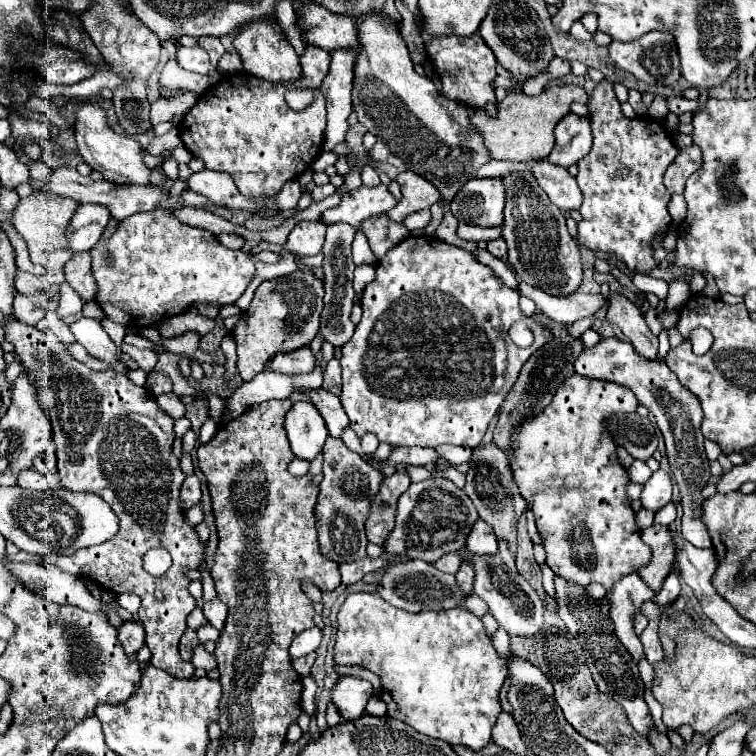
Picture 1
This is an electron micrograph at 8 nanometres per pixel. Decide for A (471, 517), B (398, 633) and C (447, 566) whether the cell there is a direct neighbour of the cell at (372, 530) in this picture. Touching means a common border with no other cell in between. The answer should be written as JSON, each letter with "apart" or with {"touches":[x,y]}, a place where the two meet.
{"A":{"touches":[396,513]},"B":"apart","C":"apart"}

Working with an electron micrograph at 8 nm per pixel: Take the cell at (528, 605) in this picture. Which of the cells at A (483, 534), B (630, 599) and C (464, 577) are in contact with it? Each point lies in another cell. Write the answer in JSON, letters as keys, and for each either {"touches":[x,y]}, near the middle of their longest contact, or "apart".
{"A":{"touches":[483,555]},"B":"apart","C":{"touches":[474,574]}}

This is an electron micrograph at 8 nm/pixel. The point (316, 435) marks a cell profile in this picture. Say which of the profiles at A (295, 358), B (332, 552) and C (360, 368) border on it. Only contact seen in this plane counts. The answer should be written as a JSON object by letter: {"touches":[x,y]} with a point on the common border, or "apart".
{"A":"apart","B":{"touches":[324,444]},"C":"apart"}

